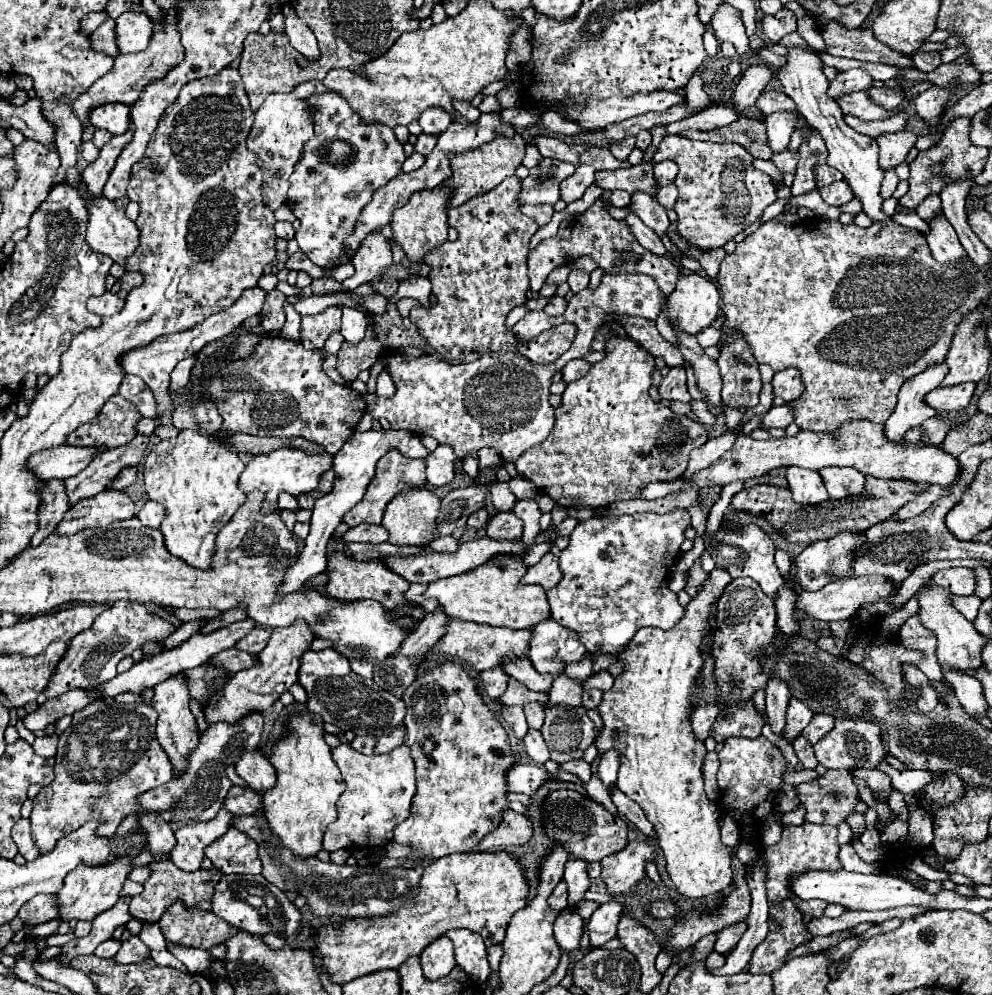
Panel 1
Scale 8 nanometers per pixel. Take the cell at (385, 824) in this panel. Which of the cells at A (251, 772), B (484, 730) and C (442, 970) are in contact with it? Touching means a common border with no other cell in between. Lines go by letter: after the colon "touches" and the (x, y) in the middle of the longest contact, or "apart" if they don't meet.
A: apart
B: touches (414, 792)
C: apart

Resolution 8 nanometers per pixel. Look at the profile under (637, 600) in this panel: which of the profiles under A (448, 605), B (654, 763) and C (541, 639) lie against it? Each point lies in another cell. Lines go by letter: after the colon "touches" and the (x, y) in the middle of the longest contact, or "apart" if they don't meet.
A: touches (548, 603)
B: touches (654, 626)
C: touches (570, 629)

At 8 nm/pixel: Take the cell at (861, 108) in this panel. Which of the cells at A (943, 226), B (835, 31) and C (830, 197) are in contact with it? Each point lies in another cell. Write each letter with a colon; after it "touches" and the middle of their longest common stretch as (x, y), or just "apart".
A: apart
B: apart
C: apart

